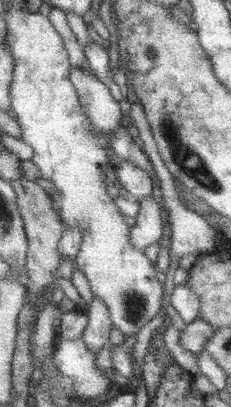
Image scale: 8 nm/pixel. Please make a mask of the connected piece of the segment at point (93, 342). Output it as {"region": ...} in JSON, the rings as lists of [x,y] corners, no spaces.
{"region":[[[95,295],[94,301],[88,308],[88,315],[90,322],[83,339],[94,352],[100,354],[106,348],[106,344],[111,344],[110,334],[112,334],[115,322],[112,320],[111,310],[106,301]]]}

